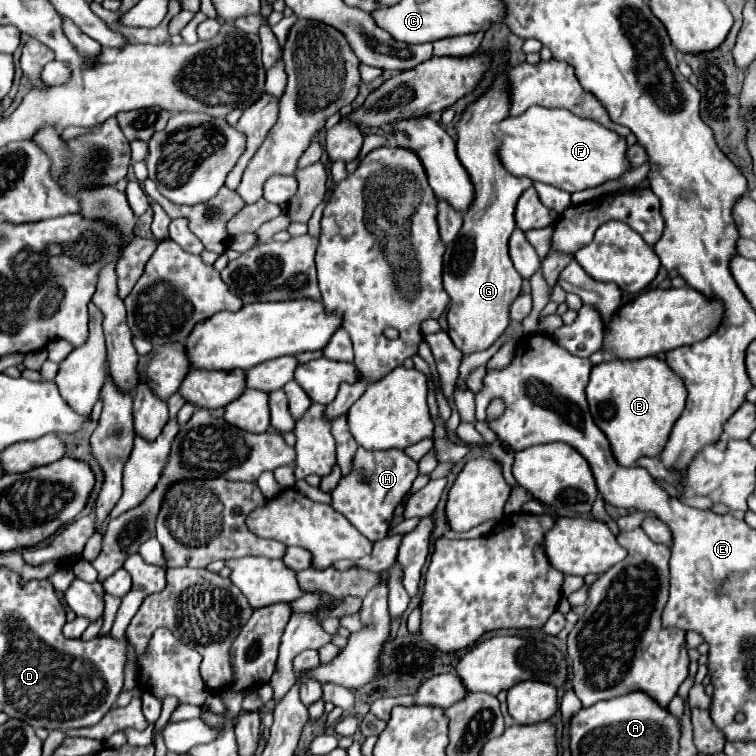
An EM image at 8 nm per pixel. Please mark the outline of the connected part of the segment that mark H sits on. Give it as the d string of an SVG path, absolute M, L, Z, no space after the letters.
M358 447L352 469L348 475L344 475L338 483L338 487L330 493L332 495L332 509L342 513L364 537L370 541L384 539L390 521L394 517L394 509L402 501L402 497L410 491L414 479L418 475L418 463L412 461L404 451L386 449L386 451L368 451L364 447Z

